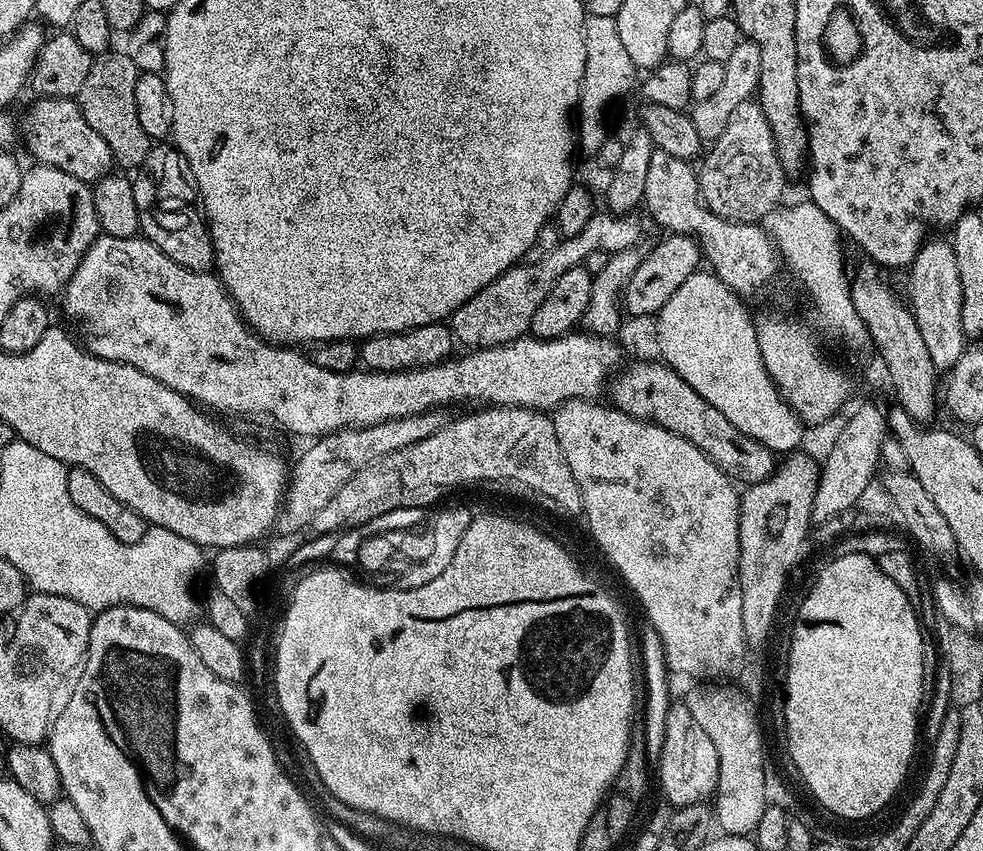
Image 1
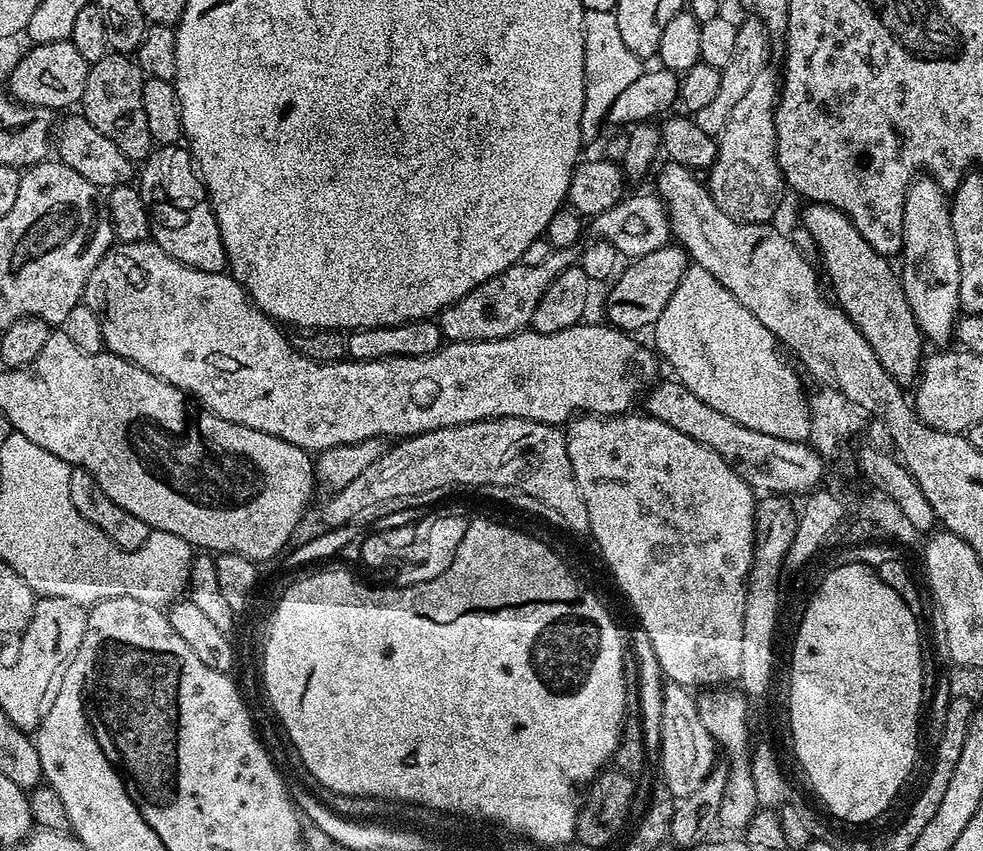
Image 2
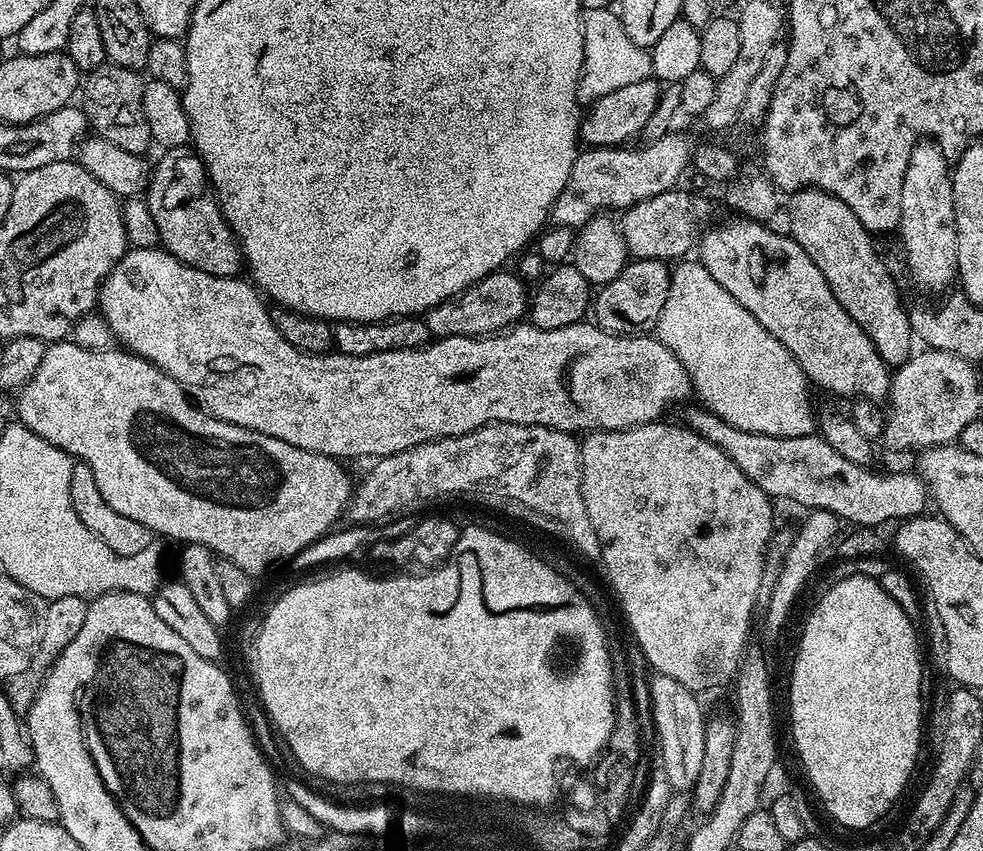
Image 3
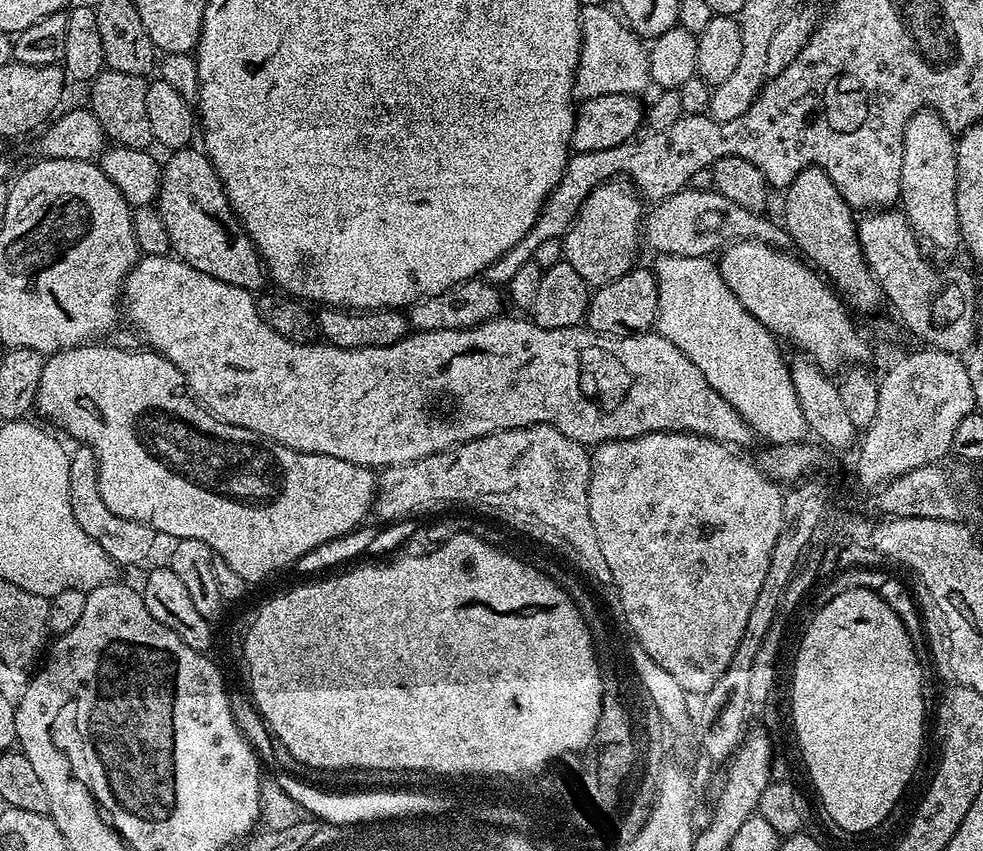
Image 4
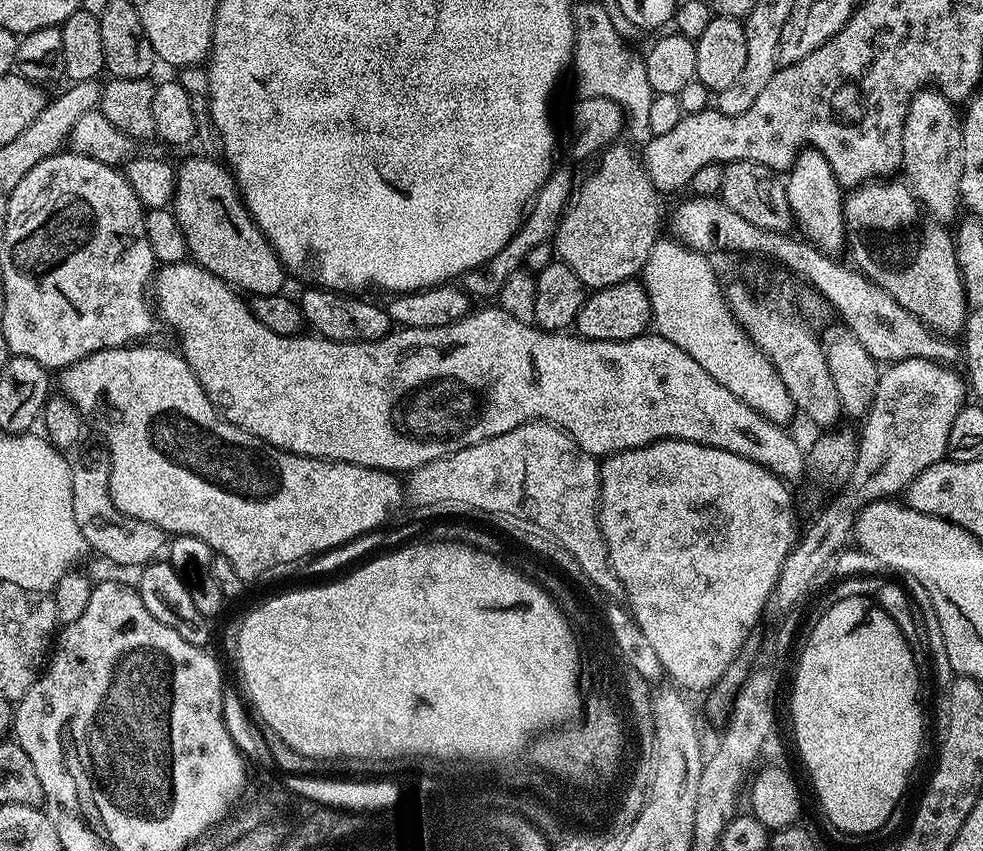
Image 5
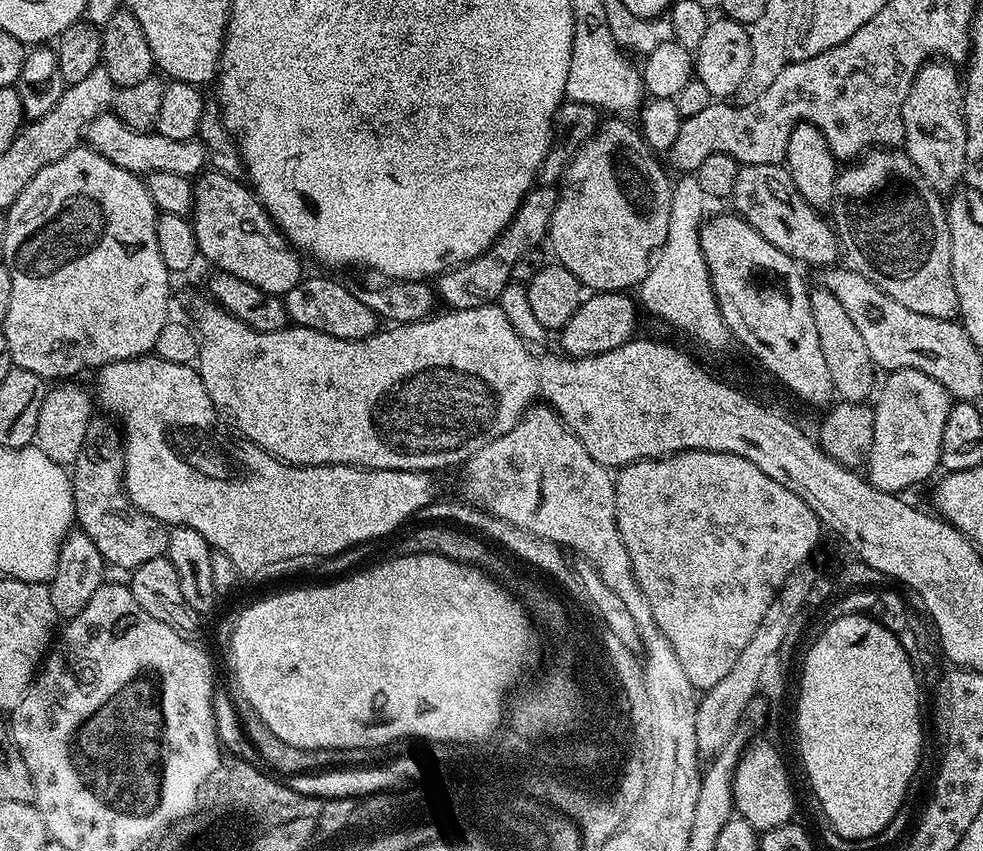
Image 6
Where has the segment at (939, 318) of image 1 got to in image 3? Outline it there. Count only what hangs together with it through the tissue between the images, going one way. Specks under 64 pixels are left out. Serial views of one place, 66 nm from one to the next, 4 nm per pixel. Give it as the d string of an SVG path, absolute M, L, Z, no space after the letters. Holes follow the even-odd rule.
M921 142L910 154L910 162L906 166L906 178L902 178L902 210L900 211L900 227L898 237L904 243L904 252L908 255L908 272L912 280L924 292L940 292L953 287L957 279L956 267L958 266L958 234L954 230L954 194L952 193L952 174L950 171L950 160L942 154L942 150L934 142Z

